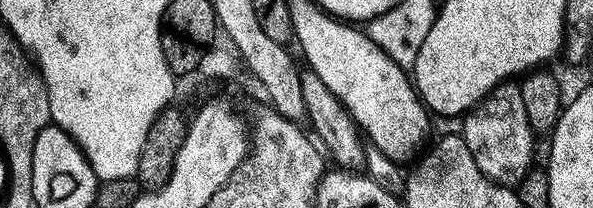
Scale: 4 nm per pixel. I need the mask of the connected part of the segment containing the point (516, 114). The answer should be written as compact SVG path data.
M513 81L500 83L478 106L464 115L461 123L461 134L466 147L487 179L503 186L518 186L535 163L535 132L529 125L519 84Z

